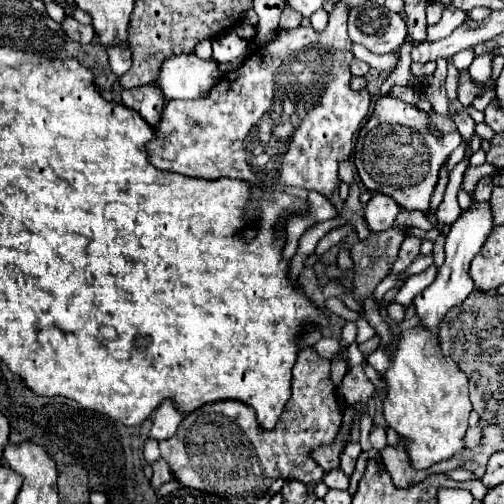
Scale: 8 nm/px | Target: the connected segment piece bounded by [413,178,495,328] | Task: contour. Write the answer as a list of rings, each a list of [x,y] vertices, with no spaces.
[[[481,178],[471,192],[471,206],[465,210],[453,224],[447,234],[445,242],[445,262],[437,272],[437,278],[431,286],[427,286],[419,296],[415,296],[413,304],[417,308],[417,314],[421,316],[421,326],[425,328],[437,328],[447,314],[449,308],[457,306],[463,302],[471,292],[473,292],[473,280],[467,274],[471,260],[481,252],[487,236],[493,230],[493,212],[491,212],[491,192],[493,192],[493,182],[491,178]]]

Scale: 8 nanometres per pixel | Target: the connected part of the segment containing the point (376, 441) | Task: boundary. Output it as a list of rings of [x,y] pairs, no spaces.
[[[373,426],[371,428],[371,434],[369,434],[369,442],[371,442],[373,450],[381,452],[387,446],[387,434],[385,434],[385,430],[379,428],[379,426]]]

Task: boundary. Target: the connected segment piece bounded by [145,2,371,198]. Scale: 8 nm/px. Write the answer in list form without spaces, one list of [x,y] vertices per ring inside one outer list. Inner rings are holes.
[[[337,2],[323,32],[315,32],[311,26],[279,30],[275,40],[251,52],[241,68],[223,74],[205,98],[169,100],[155,126],[155,138],[145,144],[145,148],[149,148],[149,162],[159,170],[173,170],[191,178],[235,178],[269,192],[297,186],[331,198],[339,188],[337,168],[353,154],[357,132],[371,106],[369,92],[355,92],[349,84],[353,54],[345,28],[347,14],[347,6]],[[257,140],[261,140],[267,150],[257,150]]]

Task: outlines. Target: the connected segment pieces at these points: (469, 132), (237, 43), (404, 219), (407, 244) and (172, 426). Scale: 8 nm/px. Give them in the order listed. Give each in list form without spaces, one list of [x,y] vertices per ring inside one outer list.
[[[465,110],[453,114],[453,120],[455,120],[457,130],[461,132],[461,136],[463,136],[463,140],[465,140],[465,150],[469,150],[471,138],[473,138],[473,134],[475,134],[475,120],[473,120]]]
[[[233,28],[221,32],[211,42],[213,42],[213,60],[219,62],[219,64],[221,62],[231,62],[231,60],[235,60],[239,56],[245,56],[247,48],[249,48],[247,40],[239,38]]]
[[[399,212],[395,224],[411,224],[411,226],[421,228],[425,232],[433,228],[433,224],[427,220],[427,216],[423,212]]]
[[[407,236],[405,242],[401,244],[401,250],[399,250],[399,258],[397,258],[397,264],[393,264],[393,272],[401,272],[405,270],[417,256],[419,256],[419,246],[421,246],[421,238],[417,236]]]
[[[163,400],[161,406],[155,410],[155,418],[153,418],[153,428],[149,432],[151,438],[155,440],[167,440],[169,436],[175,434],[179,422],[183,420],[177,404],[173,404],[173,400]]]

